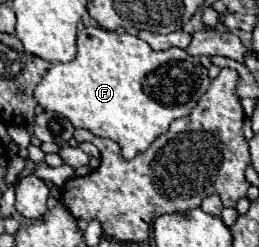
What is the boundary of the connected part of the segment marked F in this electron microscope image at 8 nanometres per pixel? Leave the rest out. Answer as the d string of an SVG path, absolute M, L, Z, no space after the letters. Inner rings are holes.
M101 27L81 29L81 41L77 47L79 51L73 61L51 65L51 69L35 87L35 99L43 111L53 111L67 117L73 127L81 127L97 137L117 141L123 149L125 159L133 159L137 153L145 151L155 137L163 135L169 129L173 119L185 117L209 87L207 69L199 63L197 57L191 57L179 47L153 51L143 39L135 35L105 31Z

